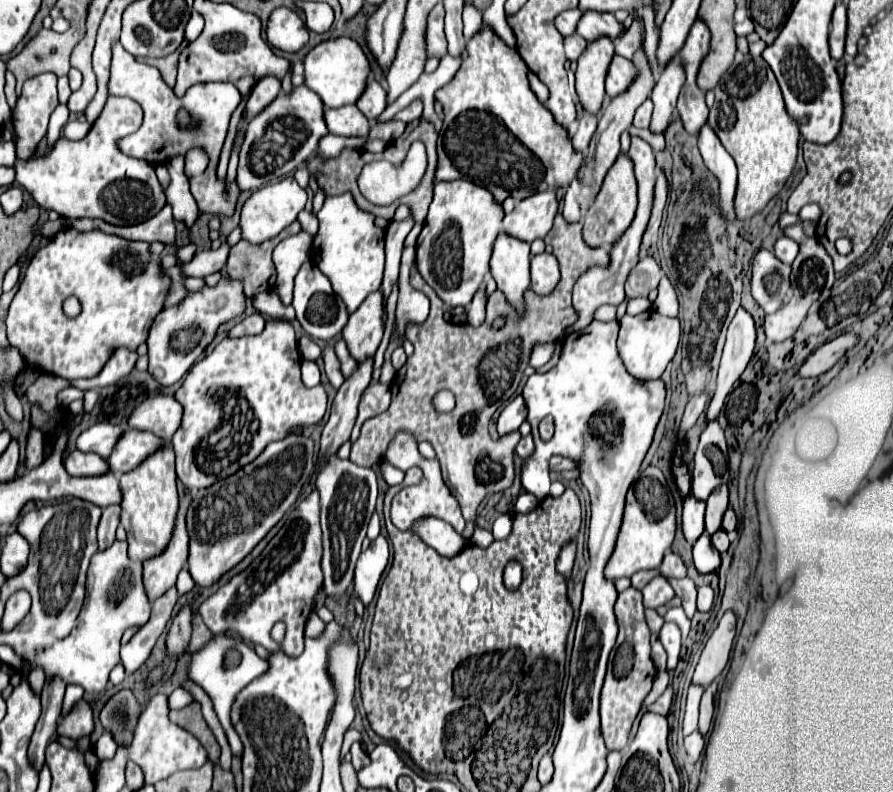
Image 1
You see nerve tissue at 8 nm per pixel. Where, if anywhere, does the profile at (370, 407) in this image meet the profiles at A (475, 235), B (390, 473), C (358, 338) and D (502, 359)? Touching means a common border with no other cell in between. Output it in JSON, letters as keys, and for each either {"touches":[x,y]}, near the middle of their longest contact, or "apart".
{"A":"apart","B":"apart","C":"apart","D":{"touches":[377,415]}}

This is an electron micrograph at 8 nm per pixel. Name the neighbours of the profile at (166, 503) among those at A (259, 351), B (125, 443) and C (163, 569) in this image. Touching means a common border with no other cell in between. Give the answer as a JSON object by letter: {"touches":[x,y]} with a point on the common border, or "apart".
{"A":{"touches":[174,462]},"B":{"touches":[143,461]},"C":{"touches":[170,538]}}

